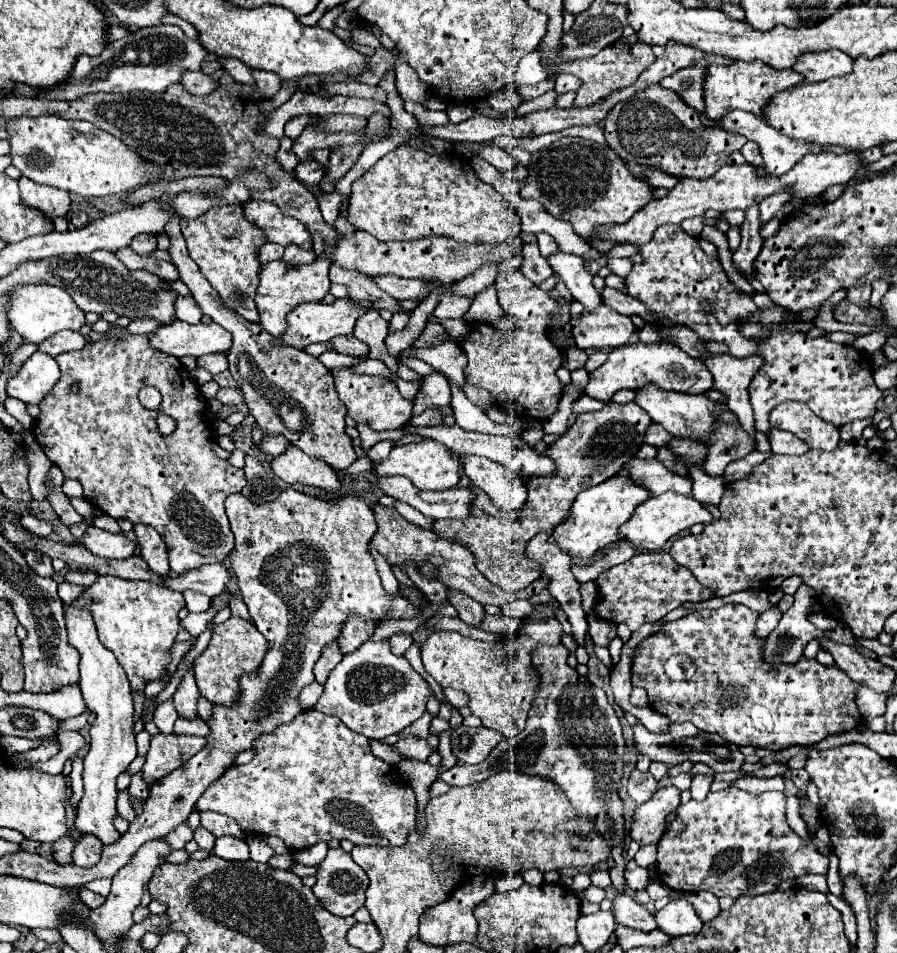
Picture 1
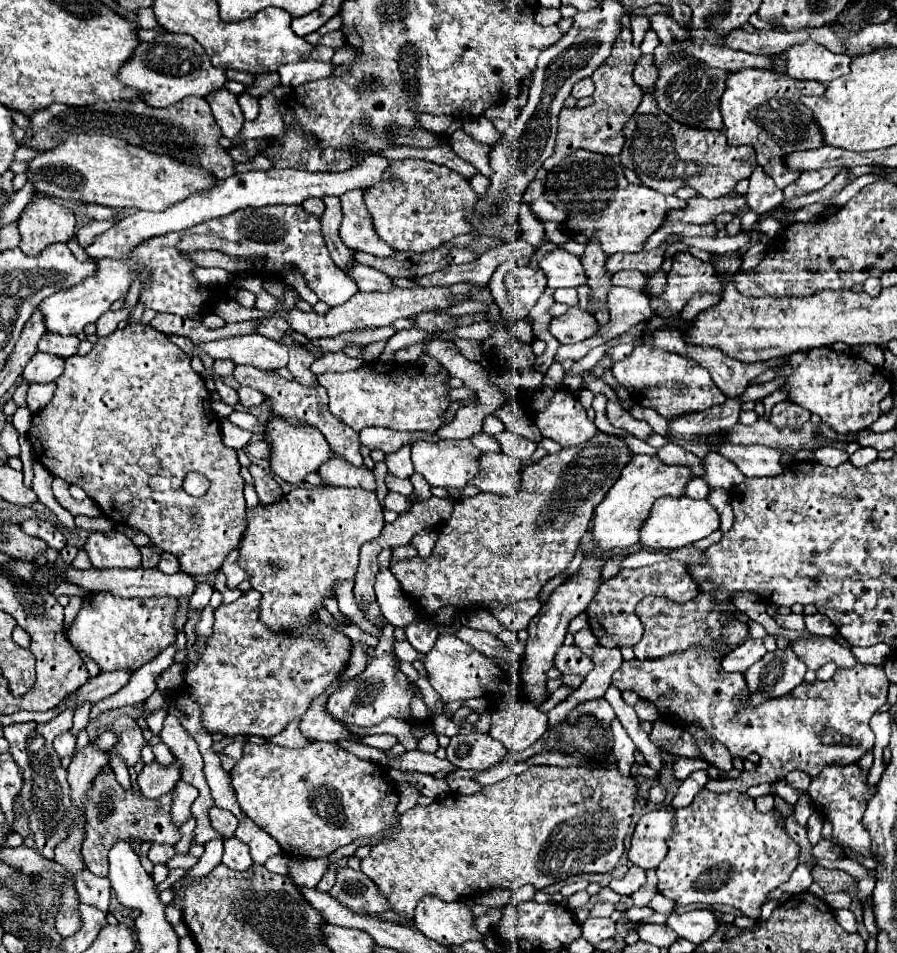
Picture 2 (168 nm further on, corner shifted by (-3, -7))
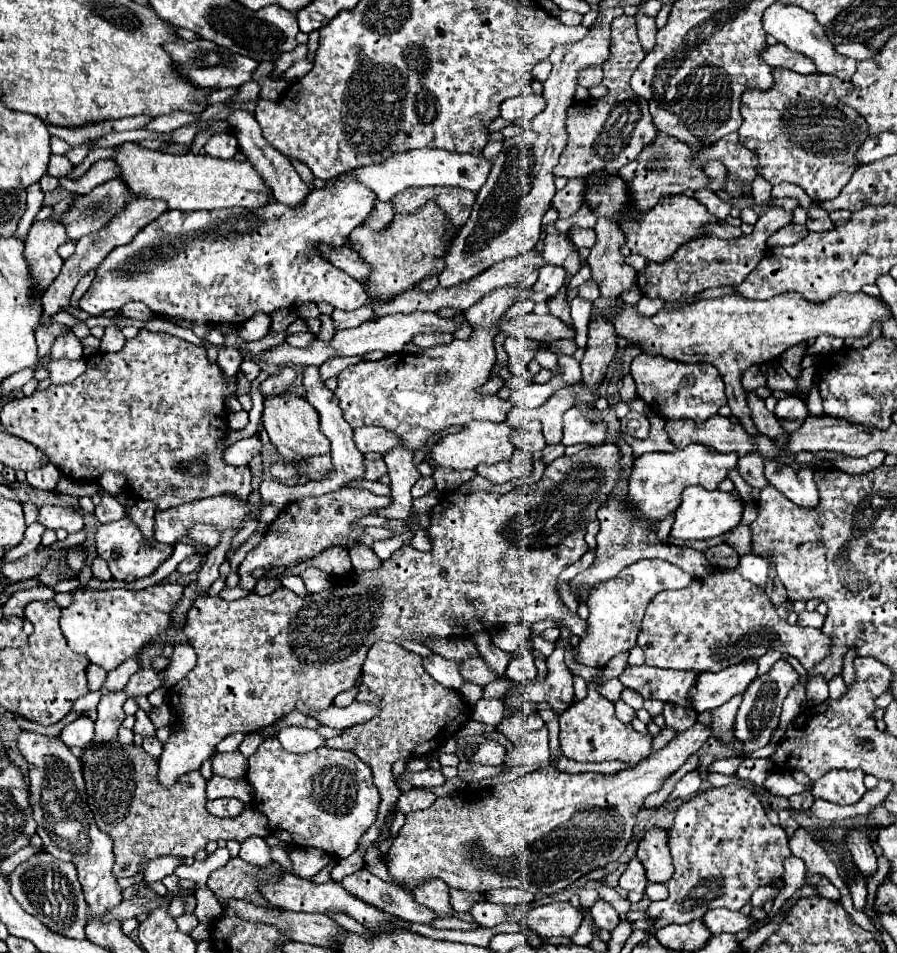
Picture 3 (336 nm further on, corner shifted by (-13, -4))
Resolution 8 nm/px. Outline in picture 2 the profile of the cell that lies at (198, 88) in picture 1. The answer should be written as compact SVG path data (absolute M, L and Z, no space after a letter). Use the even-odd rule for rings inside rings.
M221 87L207 95L207 103L209 103L213 117L215 117L217 125L221 127L223 135L229 139L237 139L241 125L245 121L243 113L239 109L239 103L237 103L237 95L233 95L225 87Z

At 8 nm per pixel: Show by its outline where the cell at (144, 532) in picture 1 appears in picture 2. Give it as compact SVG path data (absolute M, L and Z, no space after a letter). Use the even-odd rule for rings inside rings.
M161 553L161 559L157 563L157 569L163 571L163 573L177 573L179 567L177 567L177 559L171 555L171 553Z

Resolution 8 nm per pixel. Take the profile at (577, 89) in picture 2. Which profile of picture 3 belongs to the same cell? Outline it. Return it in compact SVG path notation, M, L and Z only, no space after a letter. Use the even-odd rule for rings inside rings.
M589 66L589 68L583 68L583 70L579 72L577 82L579 82L581 86L589 88L589 86L601 84L601 78L603 78L603 70L601 70L601 66Z

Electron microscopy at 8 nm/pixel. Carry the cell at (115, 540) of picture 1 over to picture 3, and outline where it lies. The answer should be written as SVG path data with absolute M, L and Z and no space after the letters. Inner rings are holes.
M123 518L119 522L101 524L95 534L95 542L97 542L99 556L109 564L113 578L123 580L123 582L135 582L139 578L151 576L173 552L171 544L159 544L157 540L149 542L139 530L139 526L131 522L129 518Z

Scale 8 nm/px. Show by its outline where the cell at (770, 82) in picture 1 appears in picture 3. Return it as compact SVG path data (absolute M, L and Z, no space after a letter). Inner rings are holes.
M787 68L773 70L775 84L767 92L747 90L741 96L743 124L739 128L739 140L745 148L757 154L757 174L761 174L771 184L791 182L801 186L811 200L831 200L837 198L841 188L851 180L853 172L861 162L855 160L857 150L869 136L867 122L849 106L841 104L841 98L853 90L851 82L843 82L837 76L811 74L801 76Z

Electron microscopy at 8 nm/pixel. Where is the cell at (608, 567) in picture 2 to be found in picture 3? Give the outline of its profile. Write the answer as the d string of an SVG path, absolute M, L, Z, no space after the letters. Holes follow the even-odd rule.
M672 512L670 513L670 515L667 515L667 517L663 521L657 524L657 536L664 542L668 542L667 538L669 536L674 520L675 512Z

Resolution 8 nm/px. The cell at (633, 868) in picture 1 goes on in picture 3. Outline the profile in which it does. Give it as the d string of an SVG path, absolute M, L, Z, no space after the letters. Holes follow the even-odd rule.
M633 856L625 868L625 872L619 878L619 888L623 890L635 890L635 892L645 892L647 888L647 878L643 872L643 866L639 864L637 856Z

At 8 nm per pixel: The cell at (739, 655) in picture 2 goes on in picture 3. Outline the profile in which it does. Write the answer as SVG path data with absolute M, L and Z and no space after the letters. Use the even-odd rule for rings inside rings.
M757 660L755 664L737 664L735 668L725 668L717 674L699 674L695 686L689 690L689 706L697 714L719 708L735 694L745 692L755 676Z

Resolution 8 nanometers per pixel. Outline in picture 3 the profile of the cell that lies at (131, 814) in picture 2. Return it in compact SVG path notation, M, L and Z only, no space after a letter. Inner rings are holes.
M117 738L109 742L91 742L83 748L79 760L83 762L83 778L95 822L103 832L113 836L117 860L113 872L117 878L137 876L141 856L145 860L155 860L165 854L189 858L197 850L205 848L209 842L243 842L249 836L267 838L271 834L267 818L257 808L245 806L245 810L235 818L217 818L209 814L205 808L207 780L201 776L199 770L187 772L173 786L161 786L157 780L157 760L149 756L143 746L123 746Z

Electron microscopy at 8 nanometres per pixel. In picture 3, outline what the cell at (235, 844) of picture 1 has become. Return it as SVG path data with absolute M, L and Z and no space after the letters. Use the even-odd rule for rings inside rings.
M251 836L245 842L241 842L239 858L249 862L249 864L255 864L255 866L267 866L271 862L269 846L267 846L267 842L263 838Z

